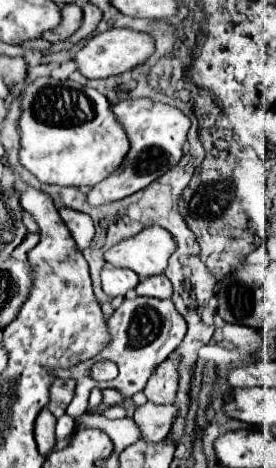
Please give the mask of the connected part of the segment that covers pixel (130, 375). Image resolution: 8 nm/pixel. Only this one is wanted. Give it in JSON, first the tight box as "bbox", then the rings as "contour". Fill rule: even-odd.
{"bbox":[57,297,187,417],"contour":[[[133,297],[133,299],[125,299],[115,313],[109,317],[107,321],[107,329],[109,329],[109,343],[107,347],[103,347],[99,351],[99,355],[87,359],[85,363],[77,363],[71,369],[59,369],[57,377],[61,379],[75,379],[77,381],[77,391],[75,397],[71,401],[71,405],[67,407],[67,413],[71,417],[79,417],[85,413],[87,407],[87,399],[89,399],[89,391],[93,387],[99,389],[119,389],[125,397],[131,397],[133,393],[141,391],[147,383],[147,379],[151,377],[151,373],[157,369],[157,365],[161,361],[165,361],[183,341],[185,333],[187,333],[187,323],[185,319],[175,311],[173,303],[169,299],[155,299],[155,297]],[[97,361],[113,361],[119,367],[119,375],[113,381],[93,381],[89,377],[93,363]]]}

